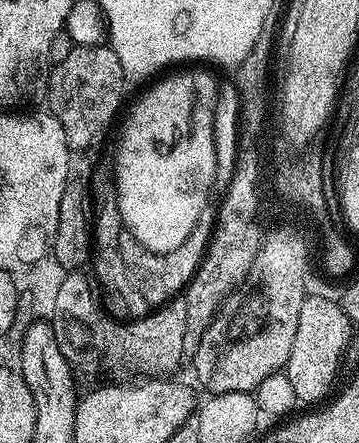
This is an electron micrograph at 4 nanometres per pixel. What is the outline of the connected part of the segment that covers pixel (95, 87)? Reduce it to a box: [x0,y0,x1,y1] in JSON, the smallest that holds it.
[47,44,127,151]

